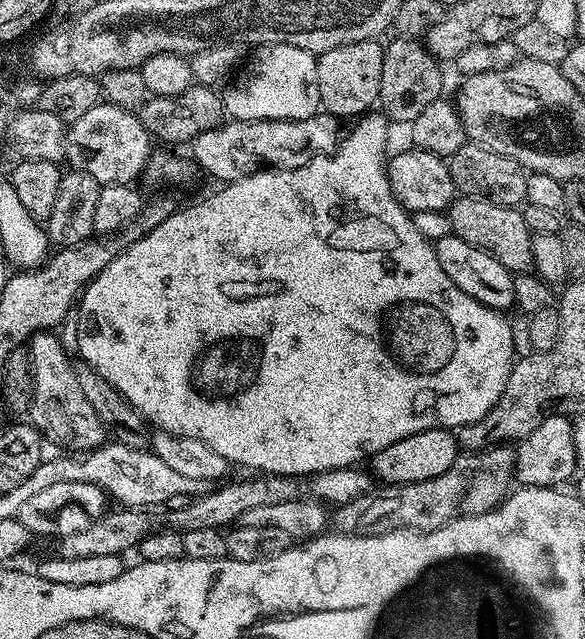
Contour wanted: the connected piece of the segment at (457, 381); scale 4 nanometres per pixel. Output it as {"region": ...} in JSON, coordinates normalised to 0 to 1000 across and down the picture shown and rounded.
{"region":[[[624,180],[614,185],[603,194],[609,197],[597,208],[593,203],[583,213],[573,239],[542,243],[535,252],[508,264],[450,263],[444,269],[431,271],[424,277],[378,288],[371,302],[359,304],[350,315],[342,315],[337,321],[316,319],[303,327],[297,336],[291,336],[291,343],[284,343],[284,349],[270,349],[270,355],[263,355],[263,362],[256,362],[243,374],[236,374],[215,393],[209,393],[209,399],[197,402],[140,454],[140,463],[133,471],[137,498],[130,502],[130,540],[137,545],[135,563],[149,571],[152,577],[164,577],[168,587],[174,587],[174,593],[188,598],[243,648],[248,660],[258,662],[262,667],[267,664],[265,670],[268,673],[311,681],[325,687],[338,687],[345,693],[352,693],[352,700],[366,700],[366,706],[373,706],[373,712],[379,712],[398,729],[419,728],[421,732],[431,734],[424,737],[443,737],[451,743],[520,750],[532,742],[549,740],[550,737],[609,731],[627,723],[634,710],[653,706],[653,700],[667,700],[667,693],[680,693],[680,687],[694,687],[715,674],[728,674],[747,668],[778,674],[783,668],[824,656],[824,649],[836,646],[844,637],[844,631],[851,631],[851,624],[865,606],[865,593],[875,579],[879,570],[875,515],[860,502],[863,496],[860,488],[848,488],[838,480],[817,477],[810,466],[798,465],[797,455],[779,451],[776,437],[769,437],[769,430],[752,433],[756,418],[745,413],[745,393],[740,379],[730,377],[721,368],[715,368],[715,355],[708,355],[704,335],[684,322],[680,311],[674,311],[674,305],[667,299],[667,286],[660,269],[660,254],[667,244],[667,232],[663,233],[665,191],[655,182],[636,182]]]}

